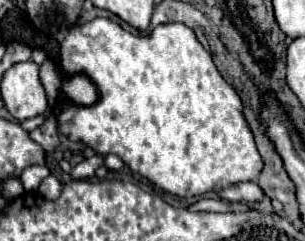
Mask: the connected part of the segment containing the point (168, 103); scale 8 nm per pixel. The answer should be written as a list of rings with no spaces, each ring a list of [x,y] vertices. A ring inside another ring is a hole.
[[[93,19],[69,31],[61,43],[61,69],[67,75],[87,75],[99,89],[99,101],[89,107],[65,103],[59,129],[71,141],[81,141],[101,155],[115,153],[131,171],[147,177],[167,193],[183,199],[201,197],[215,189],[255,181],[261,155],[243,115],[239,93],[221,77],[211,53],[185,25],[157,25],[151,35],[133,35],[111,19]]]

